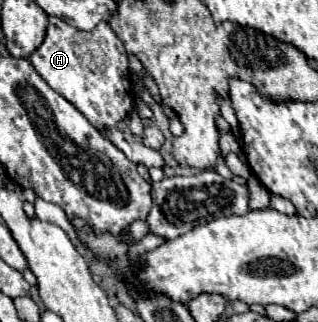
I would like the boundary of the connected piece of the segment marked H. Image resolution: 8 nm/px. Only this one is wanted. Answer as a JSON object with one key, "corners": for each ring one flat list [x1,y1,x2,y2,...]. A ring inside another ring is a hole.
{"corners":[[49,17,47,35,29,61,45,83,73,103,75,109,79,109,83,117,97,129,115,127,133,111,127,53,121,39,105,21,101,21,93,31,79,31,59,17]]}

